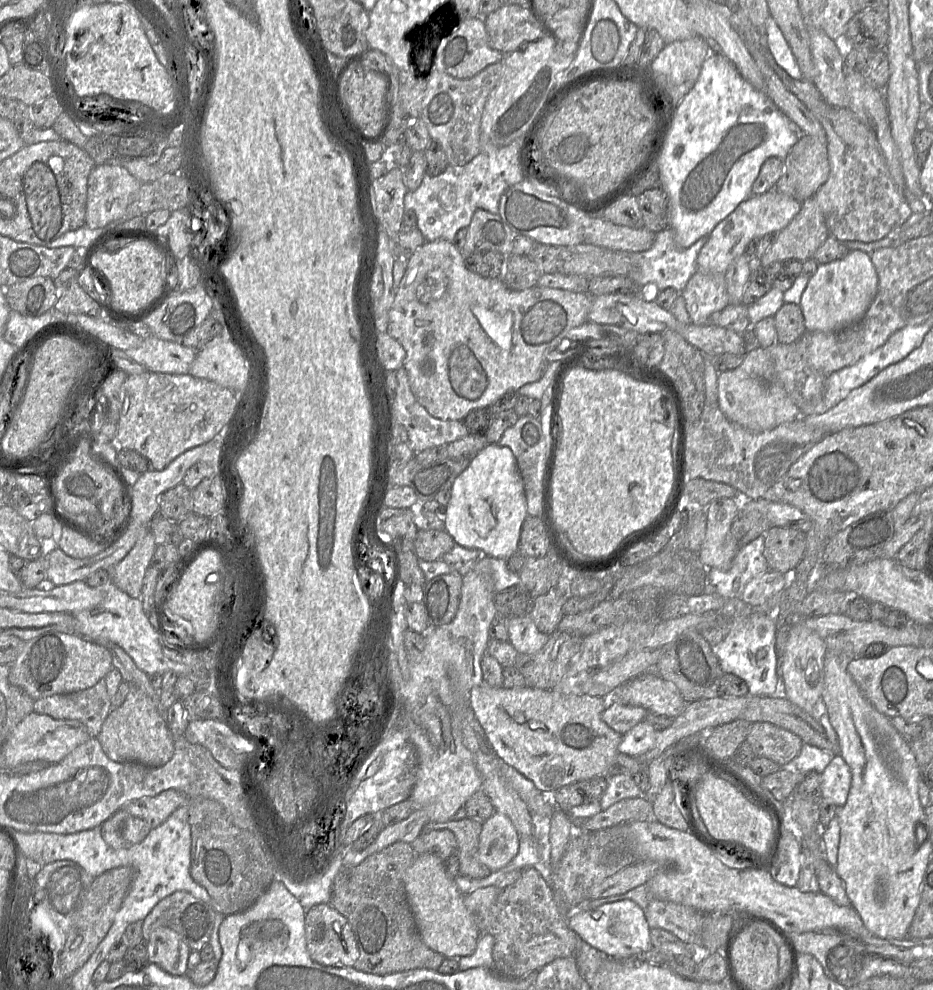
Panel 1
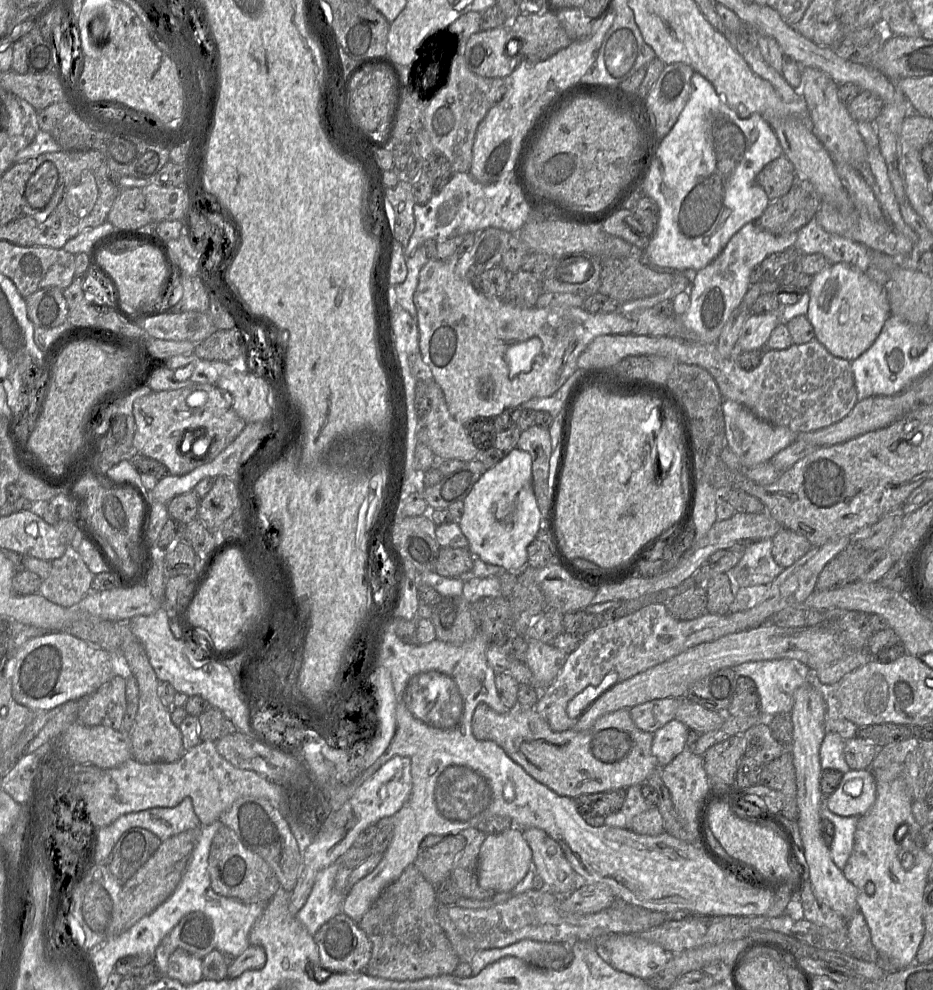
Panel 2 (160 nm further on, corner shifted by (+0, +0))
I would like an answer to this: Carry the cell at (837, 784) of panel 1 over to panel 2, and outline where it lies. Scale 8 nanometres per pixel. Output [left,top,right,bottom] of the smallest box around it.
[824,770,877,817]

